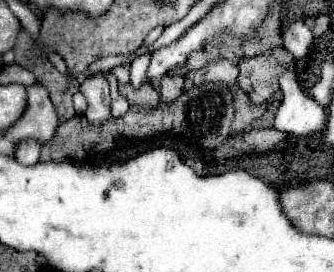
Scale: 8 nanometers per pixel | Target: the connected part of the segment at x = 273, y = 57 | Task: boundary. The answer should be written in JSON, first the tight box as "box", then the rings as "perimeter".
{"box":[238,47,294,105],"perimeter":[[[274,47],[250,59],[242,57],[238,63],[238,85],[250,95],[254,105],[260,105],[278,91],[278,75],[284,71],[284,65],[292,63],[294,57],[282,47]]]}

